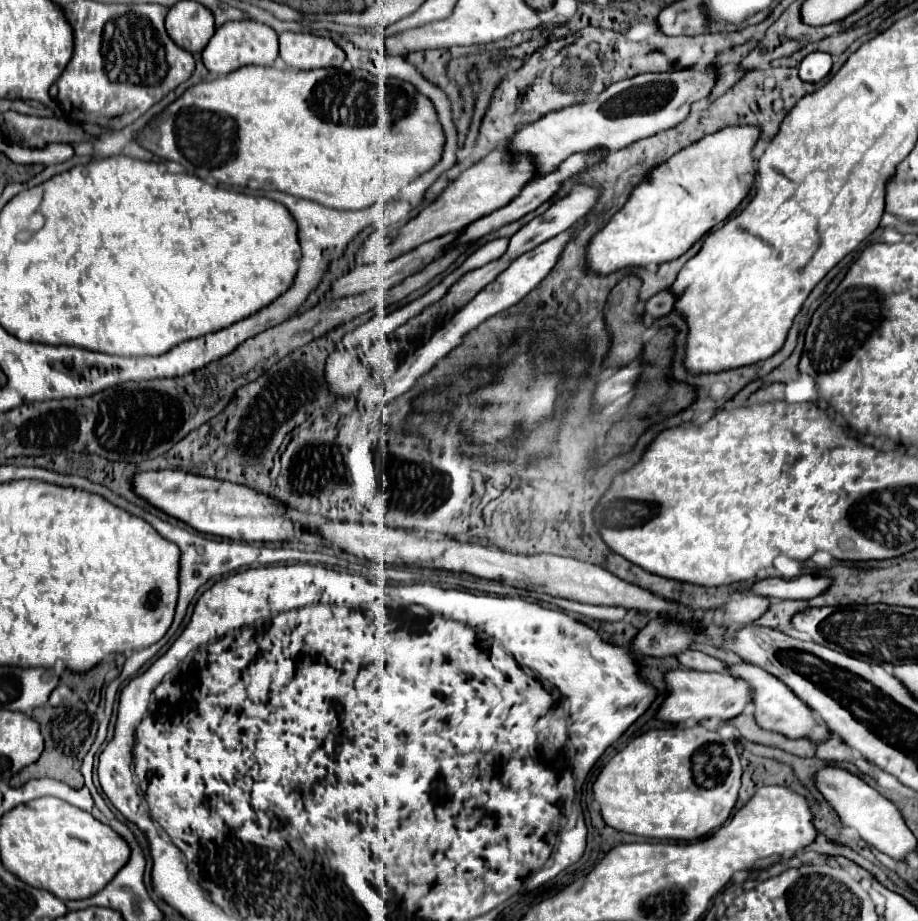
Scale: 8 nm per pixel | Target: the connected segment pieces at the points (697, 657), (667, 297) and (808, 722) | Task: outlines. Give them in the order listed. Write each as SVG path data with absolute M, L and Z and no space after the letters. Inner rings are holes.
M685 650L683 654L677 656L679 662L687 668L695 668L695 670L705 670L705 672L727 672L729 670L729 664L719 660L719 658L713 658L713 656L707 656L703 652L693 652L693 650Z
M663 290L645 302L643 314L645 318L653 318L653 320L661 318L673 310L673 302L675 302L675 296L671 294L671 290Z
M735 664L735 666L731 666L731 672L739 678L747 678L747 682L751 682L751 686L755 690L755 718L763 730L783 734L789 740L807 738L813 744L821 744L829 738L829 728L821 722L817 722L817 718L813 716L809 706L805 702L801 702L791 690L787 690L787 686L783 686L783 682L779 682L777 678L771 678L771 674L767 674L765 670L759 670L757 666L751 666L751 664Z

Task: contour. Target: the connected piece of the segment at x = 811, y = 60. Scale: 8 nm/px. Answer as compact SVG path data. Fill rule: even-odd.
M811 52L799 64L799 76L805 82L819 82L823 80L833 66L833 60L825 52Z

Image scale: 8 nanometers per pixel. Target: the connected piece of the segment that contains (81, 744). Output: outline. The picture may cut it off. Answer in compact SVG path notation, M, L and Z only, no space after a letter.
M75 700L71 706L59 706L59 708L45 704L45 706L33 710L33 718L41 724L41 734L45 738L45 750L43 750L39 762L31 764L31 766L23 768L19 774L15 774L11 784L21 786L33 778L49 776L49 778L67 782L71 788L83 788L83 776L79 772L79 766L95 740L97 720L87 712L87 708L81 700Z

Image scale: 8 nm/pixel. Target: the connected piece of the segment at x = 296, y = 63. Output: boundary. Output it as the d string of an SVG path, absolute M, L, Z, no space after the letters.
M283 32L279 36L281 58L287 66L299 70L339 68L345 62L345 52L331 40L305 32Z

